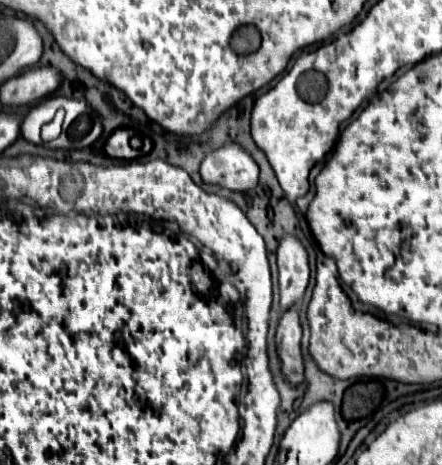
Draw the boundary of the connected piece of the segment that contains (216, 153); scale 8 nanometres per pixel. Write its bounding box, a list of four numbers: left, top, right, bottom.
[201,144,259,192]

